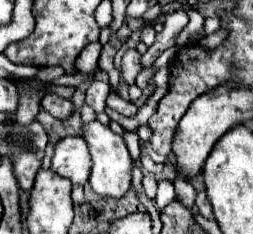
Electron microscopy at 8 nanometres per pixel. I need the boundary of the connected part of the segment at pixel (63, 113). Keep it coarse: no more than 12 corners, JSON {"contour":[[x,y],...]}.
{"contour":[[43,96],[41,106],[61,120],[73,112],[71,100]]}

